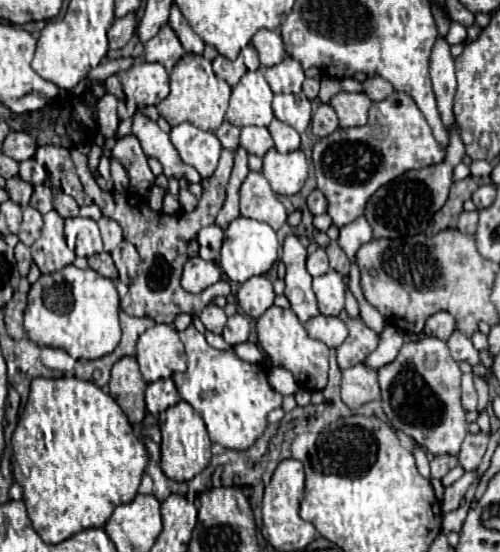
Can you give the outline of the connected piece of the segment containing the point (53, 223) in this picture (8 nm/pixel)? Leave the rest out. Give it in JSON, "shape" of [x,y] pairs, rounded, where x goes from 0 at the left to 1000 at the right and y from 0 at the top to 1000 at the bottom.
{"shape":[[[100,382],[88,389],[84,426],[64,444],[64,473],[76,480],[84,498],[104,498],[148,473],[148,455],[132,447],[128,397]]]}

